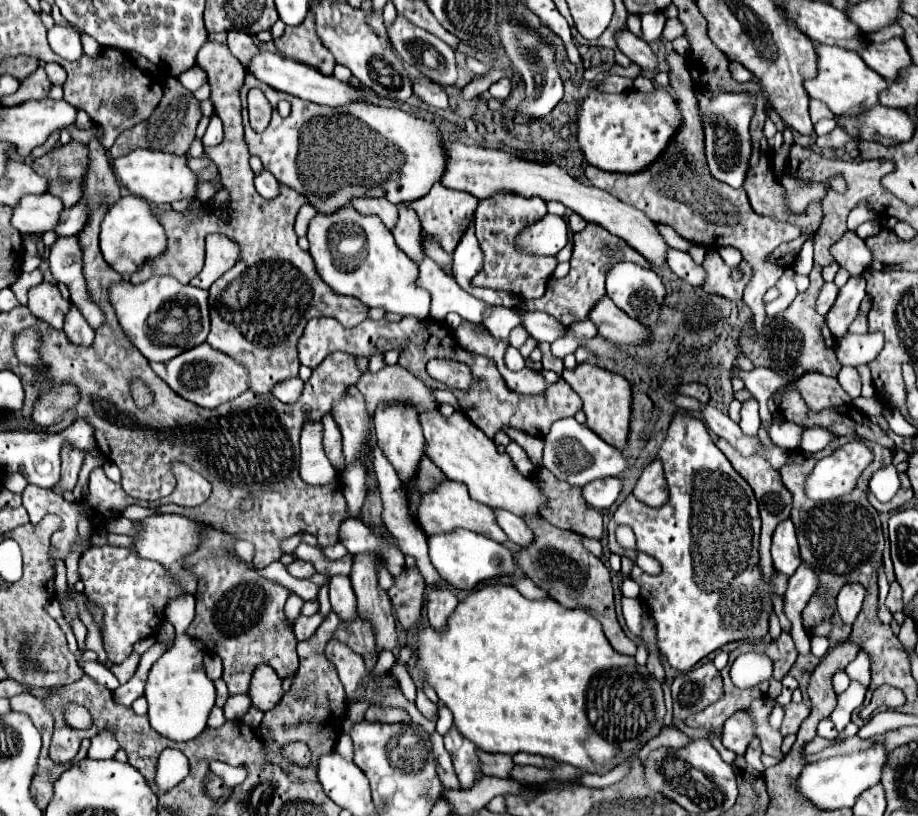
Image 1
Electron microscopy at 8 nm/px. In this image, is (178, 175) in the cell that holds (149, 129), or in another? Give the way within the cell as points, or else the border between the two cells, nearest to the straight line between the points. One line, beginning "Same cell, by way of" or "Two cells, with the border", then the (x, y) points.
Two cells, with the border (113, 159), (122, 157), (137, 149), (169, 152), (178, 156), (187, 155)

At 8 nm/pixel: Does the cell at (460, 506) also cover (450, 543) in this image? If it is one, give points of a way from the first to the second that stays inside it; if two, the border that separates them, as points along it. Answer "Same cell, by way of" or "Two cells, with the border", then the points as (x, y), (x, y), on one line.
Two cells, with the border (427, 537), (464, 529), (483, 534), (496, 542), (502, 543)

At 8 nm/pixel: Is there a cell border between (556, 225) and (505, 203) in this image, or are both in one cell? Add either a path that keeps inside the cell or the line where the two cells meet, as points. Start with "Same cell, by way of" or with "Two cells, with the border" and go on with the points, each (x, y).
Two cells, with the border (547, 213), (541, 220), (523, 229), (522, 233), (519, 233), (517, 245), (523, 251), (531, 253), (531, 255), (556, 257)

